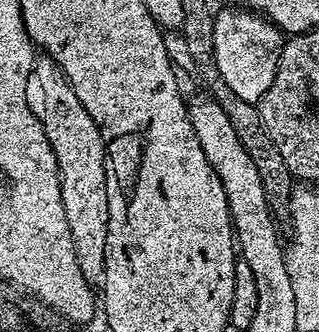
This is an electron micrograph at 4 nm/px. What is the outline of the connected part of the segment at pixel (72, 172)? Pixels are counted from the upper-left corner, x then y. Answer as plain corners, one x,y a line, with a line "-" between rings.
41,55
33,63
30,78
26,78
26,102
46,130
46,138
54,150
60,170
63,206
74,242
76,257
84,269
89,284
100,286
106,274
106,230
108,229
108,203
106,202
106,166
104,165
104,139
100,127
90,118
86,106
78,102
74,86
55,60

